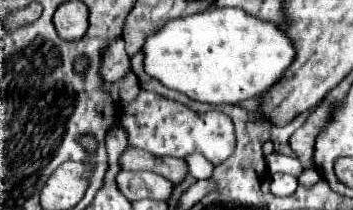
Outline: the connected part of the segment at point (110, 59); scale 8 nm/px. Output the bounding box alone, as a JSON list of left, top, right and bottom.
[99,38,131,82]

